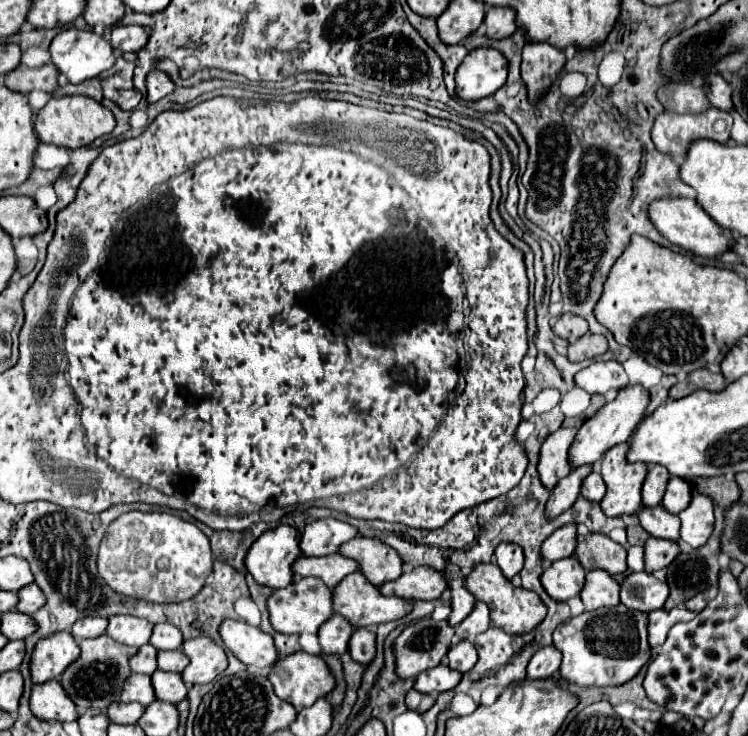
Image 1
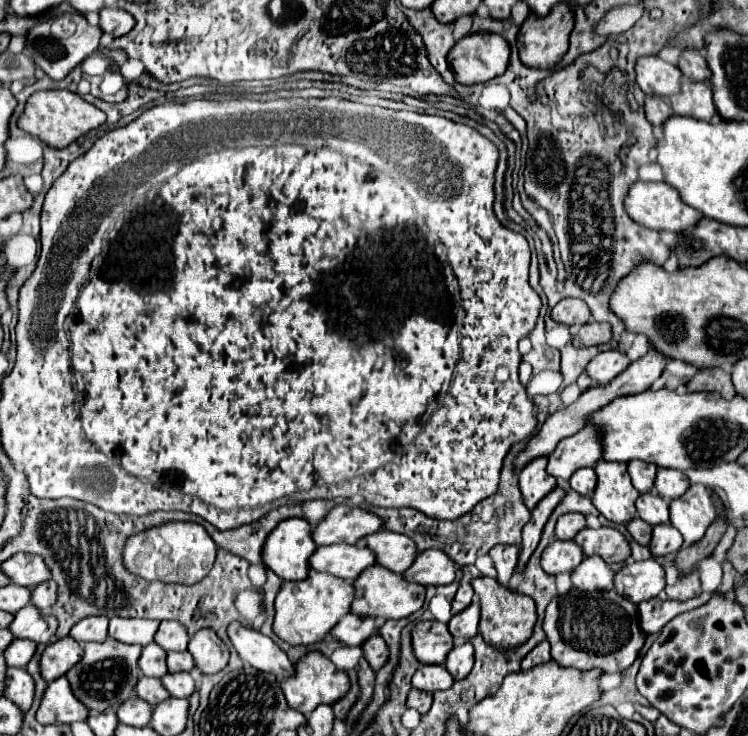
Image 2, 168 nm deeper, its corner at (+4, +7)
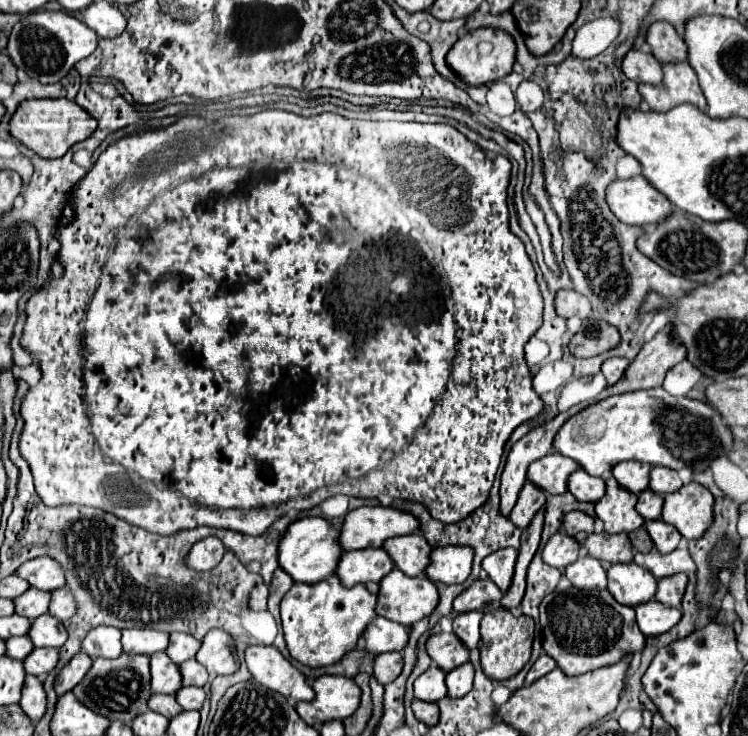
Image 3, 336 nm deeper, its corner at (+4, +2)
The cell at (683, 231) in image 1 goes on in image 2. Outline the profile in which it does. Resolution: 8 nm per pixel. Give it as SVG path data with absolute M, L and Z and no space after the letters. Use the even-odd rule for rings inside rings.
M638 180L636 184L630 184L628 194L624 198L624 210L634 222L638 222L646 228L670 230L676 234L696 226L696 222L700 222L700 218L702 218L700 212L696 212L694 208L688 208L688 204L684 204L680 200L678 192L670 184L664 184L664 182L642 182L642 180Z

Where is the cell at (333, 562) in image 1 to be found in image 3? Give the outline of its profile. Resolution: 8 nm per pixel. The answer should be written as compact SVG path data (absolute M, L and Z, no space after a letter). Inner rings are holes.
M360 549L340 555L336 575L344 587L358 583L378 583L394 569L392 559L384 549Z

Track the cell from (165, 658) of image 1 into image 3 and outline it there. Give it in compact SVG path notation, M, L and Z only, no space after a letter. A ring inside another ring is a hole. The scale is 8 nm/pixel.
M188 659L188 661L180 663L178 669L182 675L182 685L204 687L208 683L208 671L196 659Z

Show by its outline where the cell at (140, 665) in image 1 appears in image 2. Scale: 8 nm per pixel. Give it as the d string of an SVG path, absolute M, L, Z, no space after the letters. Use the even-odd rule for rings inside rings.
M148 644L142 650L140 656L140 670L144 676L152 676L152 678L162 678L168 674L168 666L166 666L166 652L164 648L160 648L158 644Z

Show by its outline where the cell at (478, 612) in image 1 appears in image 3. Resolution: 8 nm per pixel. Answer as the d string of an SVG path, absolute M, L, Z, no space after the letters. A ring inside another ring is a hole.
M482 611L460 613L454 619L454 633L468 649L478 647L480 643L480 619L482 619Z

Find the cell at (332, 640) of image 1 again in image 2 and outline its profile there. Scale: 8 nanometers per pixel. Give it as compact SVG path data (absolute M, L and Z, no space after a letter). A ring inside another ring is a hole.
M350 614L350 616L344 616L340 624L336 624L336 628L332 630L332 636L348 646L362 646L368 638L378 636L378 628L380 624L376 622L376 618Z

